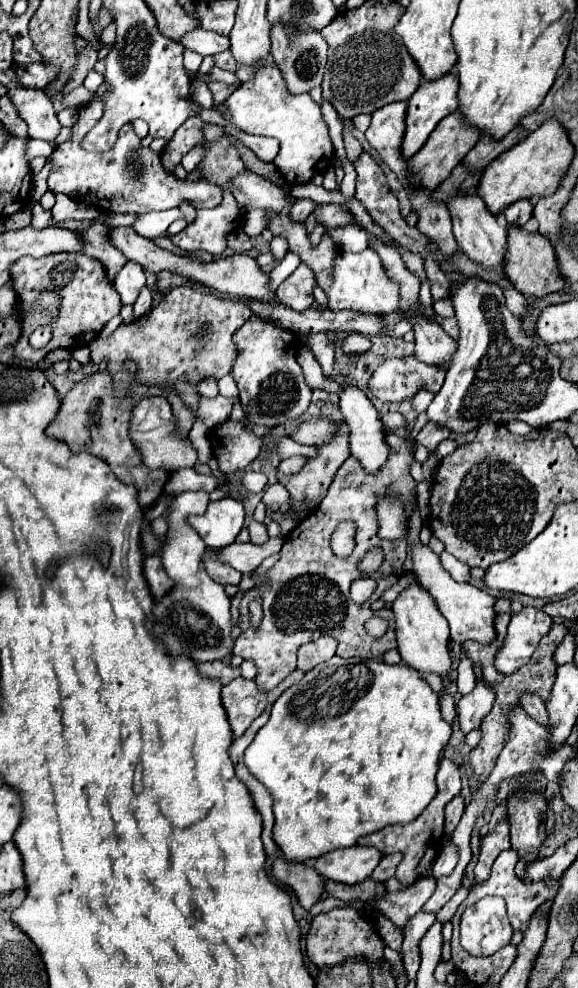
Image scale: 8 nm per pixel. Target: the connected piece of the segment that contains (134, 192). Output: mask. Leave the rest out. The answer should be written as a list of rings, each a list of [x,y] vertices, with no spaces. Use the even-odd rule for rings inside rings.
[[[94,96],[86,106],[80,108],[80,118],[72,128],[72,138],[56,146],[56,150],[50,156],[52,164],[58,166],[48,176],[48,188],[52,192],[62,192],[78,202],[98,206],[100,210],[130,212],[130,214],[170,210],[170,208],[176,208],[182,200],[192,202],[196,208],[216,206],[216,202],[220,202],[218,186],[212,186],[204,180],[200,182],[178,180],[172,174],[166,174],[166,170],[160,164],[160,156],[150,148],[140,146],[140,138],[136,136],[132,124],[126,124],[120,128],[118,140],[110,150],[106,152],[84,150],[80,146],[82,138],[90,132],[90,128],[96,126],[100,118],[102,118],[102,100],[100,96]]]

